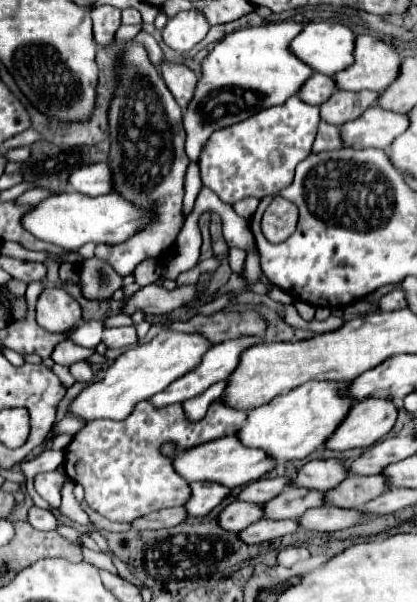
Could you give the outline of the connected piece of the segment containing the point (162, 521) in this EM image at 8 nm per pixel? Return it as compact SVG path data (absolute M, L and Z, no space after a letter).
M172 507L172 509L160 509L156 513L148 513L136 521L132 521L134 529L164 529L164 527L174 527L186 519L186 511L182 507Z

